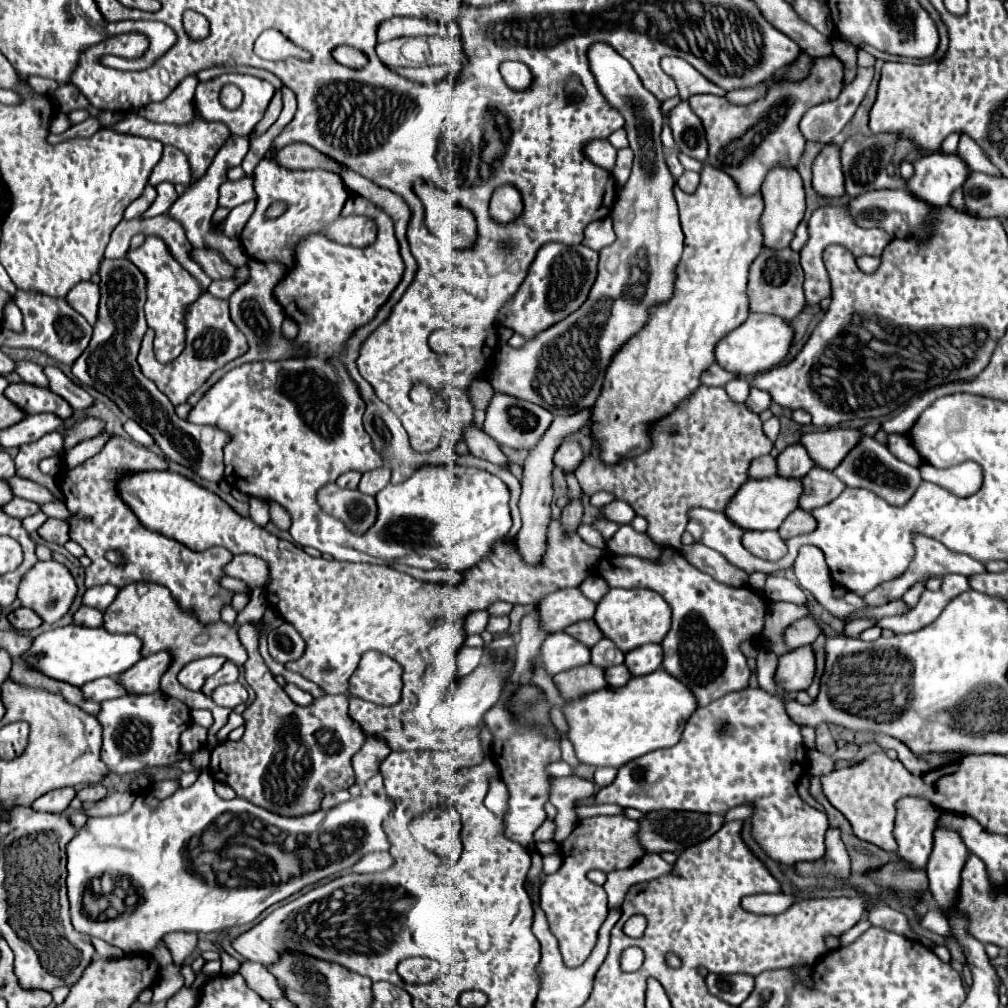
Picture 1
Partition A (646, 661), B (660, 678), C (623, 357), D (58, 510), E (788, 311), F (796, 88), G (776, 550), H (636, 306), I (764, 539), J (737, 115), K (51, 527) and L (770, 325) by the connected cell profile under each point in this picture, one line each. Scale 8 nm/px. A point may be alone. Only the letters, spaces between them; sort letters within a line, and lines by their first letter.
A
B
C
D
E
F J
G I
H
K
L

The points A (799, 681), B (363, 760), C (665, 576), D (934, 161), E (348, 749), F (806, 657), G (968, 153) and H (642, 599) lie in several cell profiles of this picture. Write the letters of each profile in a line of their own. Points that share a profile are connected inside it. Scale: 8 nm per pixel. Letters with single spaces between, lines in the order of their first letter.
A F
B
C
D
E
G
H

